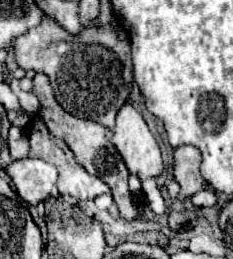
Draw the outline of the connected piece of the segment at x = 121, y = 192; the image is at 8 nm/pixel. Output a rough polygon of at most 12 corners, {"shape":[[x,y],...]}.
{"shape":[[44,74],[32,92],[40,116],[88,174],[110,186],[124,220],[140,204],[122,156],[102,124],[62,110]]}

